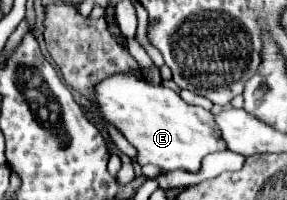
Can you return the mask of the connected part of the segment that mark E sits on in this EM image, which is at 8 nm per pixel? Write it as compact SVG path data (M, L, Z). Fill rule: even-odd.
M133 70L113 74L99 82L93 90L93 104L97 114L107 124L115 126L137 150L135 162L139 166L153 164L163 170L199 170L207 154L225 150L225 142L211 126L213 114L209 110L183 102L177 92L165 86L153 86Z

